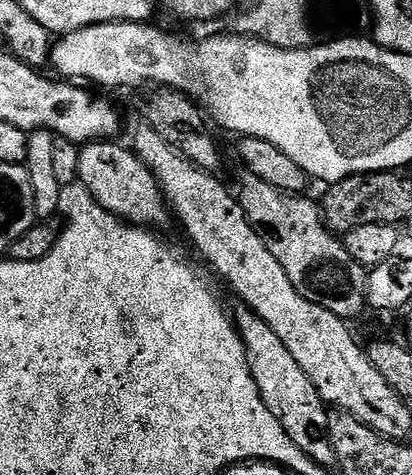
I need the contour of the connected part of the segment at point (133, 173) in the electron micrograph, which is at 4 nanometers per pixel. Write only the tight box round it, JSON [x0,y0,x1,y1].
[79,141,171,229]

